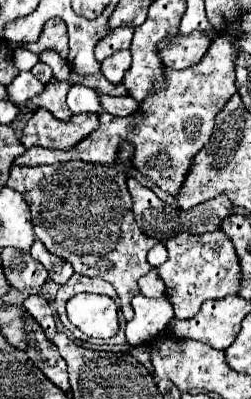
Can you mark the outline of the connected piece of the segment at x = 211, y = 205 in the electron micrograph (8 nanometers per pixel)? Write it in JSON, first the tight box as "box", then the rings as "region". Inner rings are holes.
{"box":[127,177,233,241],"region":[[[129,177],[127,179],[127,187],[133,199],[133,215],[135,215],[135,223],[139,225],[139,229],[147,235],[153,237],[157,241],[167,241],[171,237],[175,237],[177,233],[207,233],[207,231],[217,231],[221,221],[233,213],[233,205],[225,195],[219,195],[217,199],[211,199],[207,203],[201,203],[189,211],[183,209],[175,209],[169,203],[161,201],[151,189],[143,187],[141,183],[137,183],[137,179]]]}

